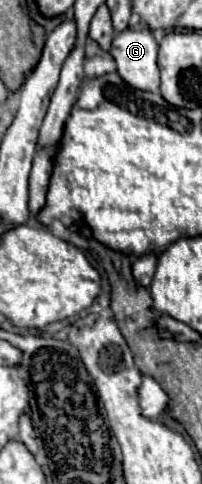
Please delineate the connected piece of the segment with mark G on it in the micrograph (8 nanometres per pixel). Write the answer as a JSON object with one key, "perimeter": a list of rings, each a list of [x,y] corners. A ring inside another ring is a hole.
{"perimeter":[[[125,29],[117,33],[111,55],[123,81],[141,91],[159,91],[157,49],[157,41],[149,29]]]}

